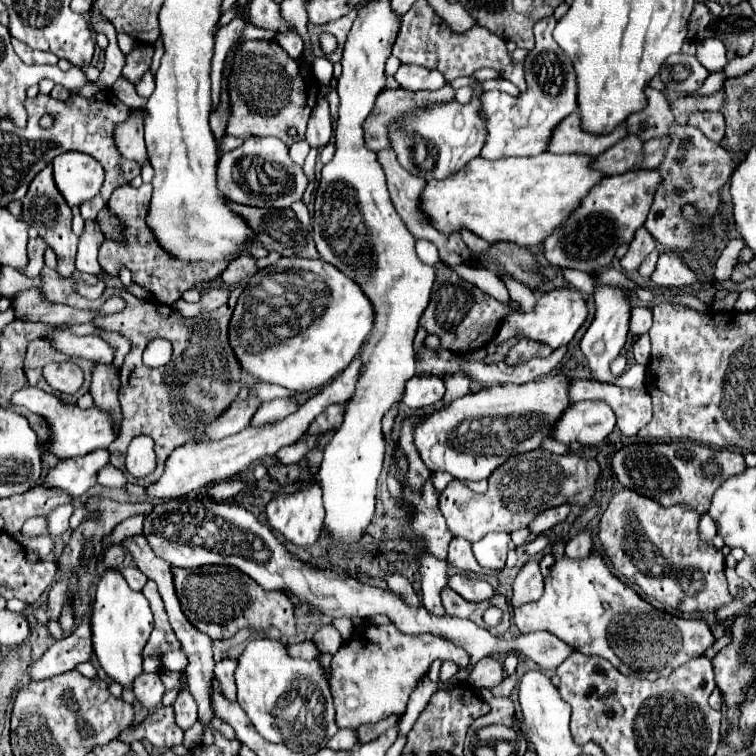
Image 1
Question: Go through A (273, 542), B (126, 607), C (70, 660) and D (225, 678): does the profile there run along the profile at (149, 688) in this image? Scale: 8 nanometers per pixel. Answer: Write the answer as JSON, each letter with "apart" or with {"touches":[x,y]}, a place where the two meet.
{"A":"apart","B":{"touches":[134,679]},"C":"apart","D":"apart"}

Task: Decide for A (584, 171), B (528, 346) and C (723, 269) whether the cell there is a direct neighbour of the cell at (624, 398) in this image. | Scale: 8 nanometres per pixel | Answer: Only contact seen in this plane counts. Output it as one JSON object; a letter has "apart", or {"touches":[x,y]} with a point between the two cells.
{"A":"apart","B":"apart","C":"apart"}

